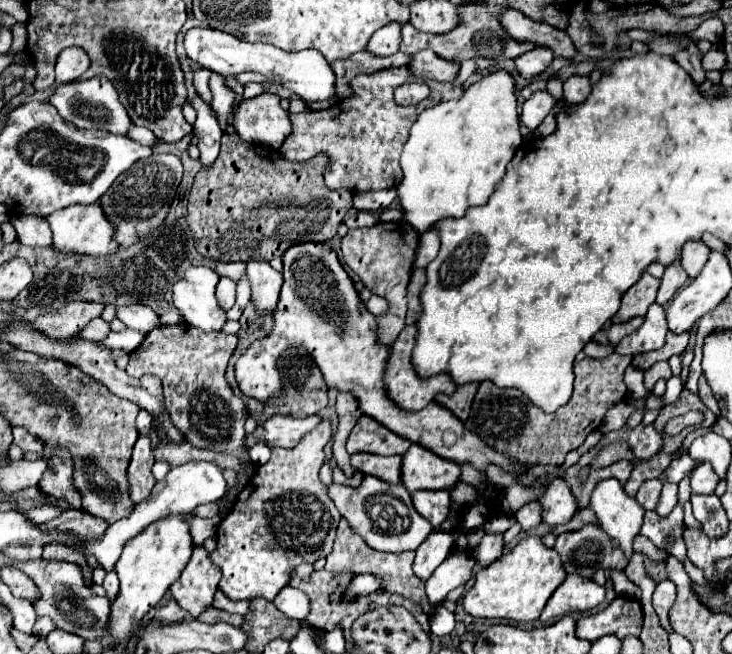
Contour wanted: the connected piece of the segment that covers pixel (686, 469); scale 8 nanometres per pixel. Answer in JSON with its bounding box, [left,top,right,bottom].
[659,454,697,484]

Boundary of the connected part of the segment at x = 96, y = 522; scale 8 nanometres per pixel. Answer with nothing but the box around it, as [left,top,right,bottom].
[38,508,109,544]

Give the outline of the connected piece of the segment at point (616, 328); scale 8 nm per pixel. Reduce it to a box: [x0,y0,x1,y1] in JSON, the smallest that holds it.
[607,316,645,346]

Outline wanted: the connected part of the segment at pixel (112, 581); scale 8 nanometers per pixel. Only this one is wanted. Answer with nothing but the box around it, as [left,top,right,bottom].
[103,572,119,600]

